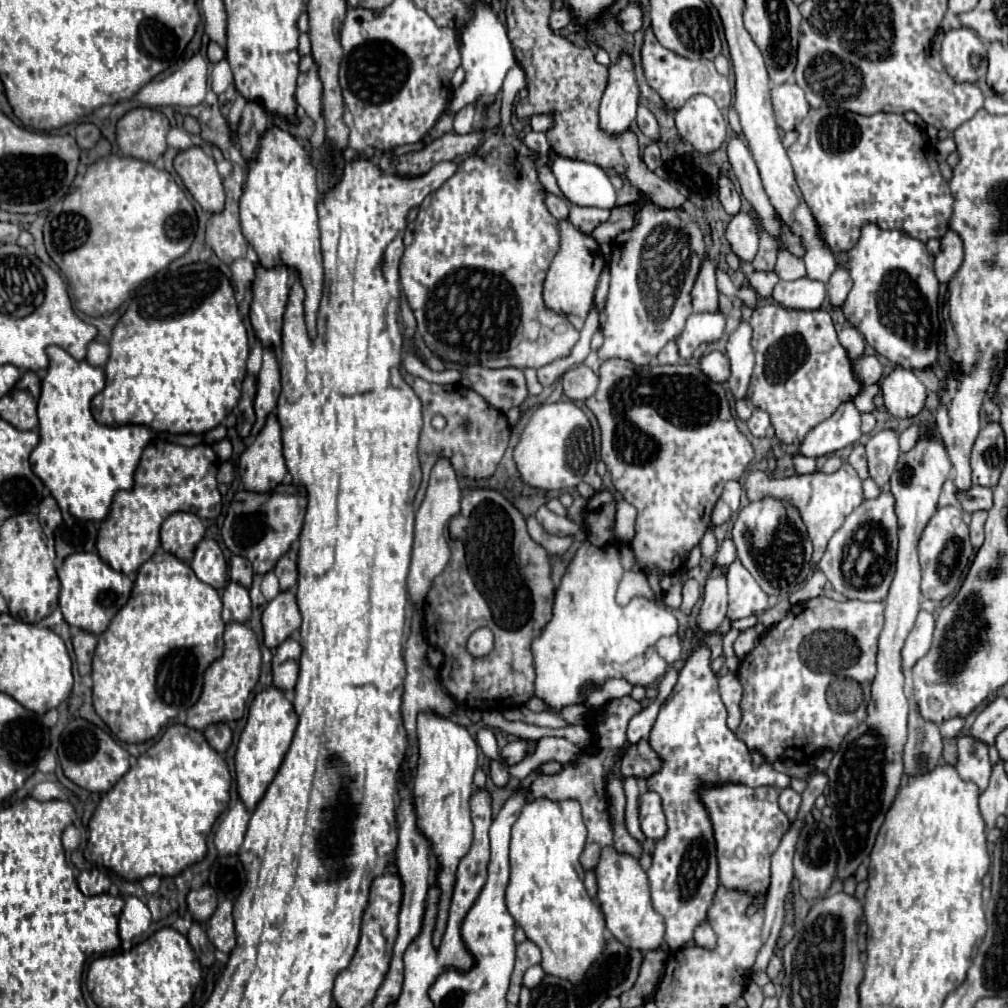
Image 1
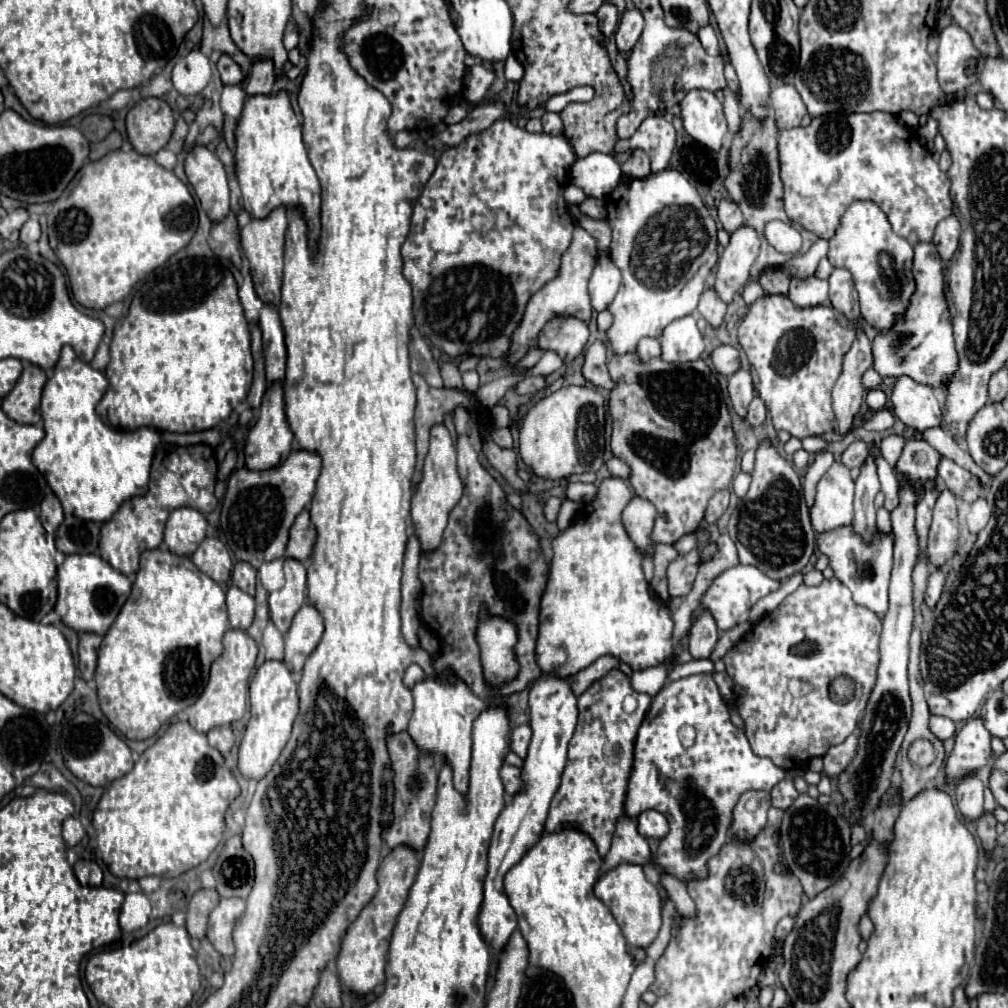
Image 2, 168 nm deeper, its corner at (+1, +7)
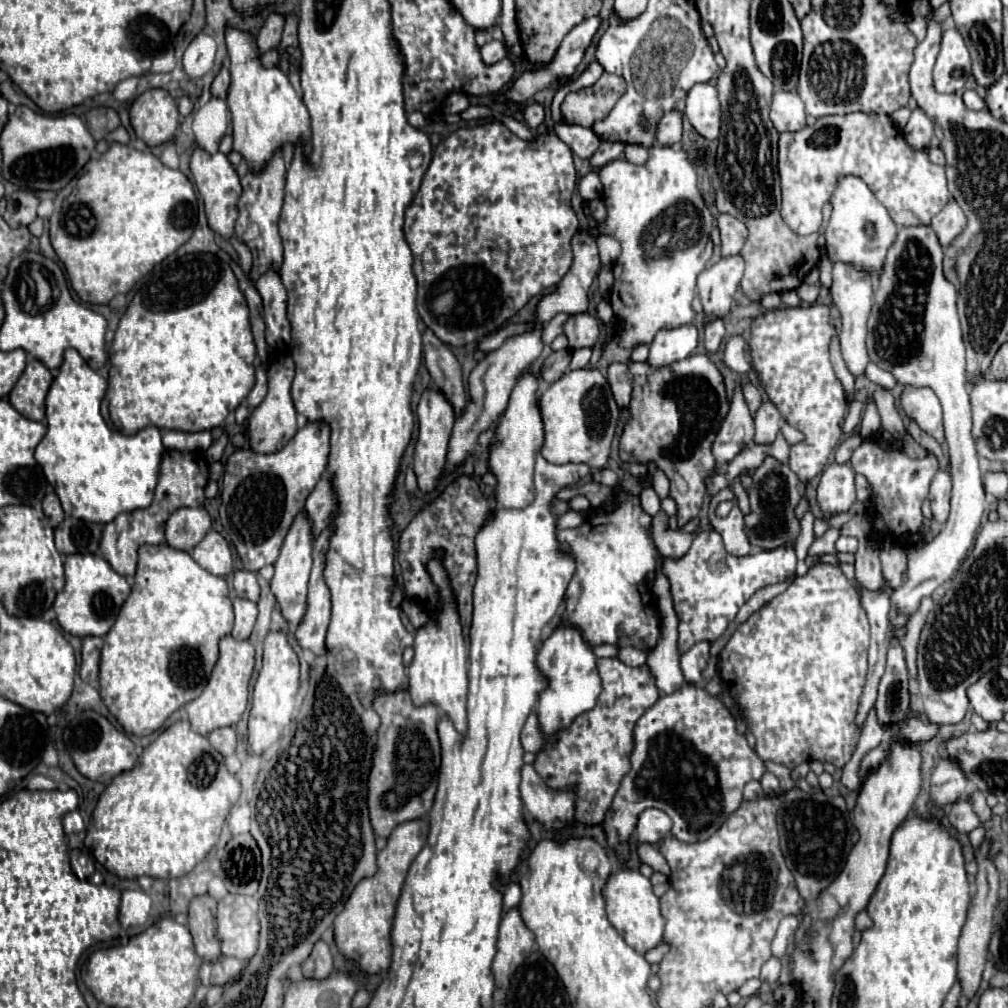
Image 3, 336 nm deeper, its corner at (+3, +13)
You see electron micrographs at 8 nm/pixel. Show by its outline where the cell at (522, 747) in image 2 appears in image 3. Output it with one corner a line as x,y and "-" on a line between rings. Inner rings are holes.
531,712
523,730
521,730
521,744
523,744
523,750
527,752
533,752
537,754
543,746
543,734
539,730
539,722
537,722
537,714

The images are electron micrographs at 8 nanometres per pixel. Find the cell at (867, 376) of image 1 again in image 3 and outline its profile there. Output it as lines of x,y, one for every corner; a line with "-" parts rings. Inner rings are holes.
931,226
901,228
885,270
879,276
879,286
873,296
873,310
869,316
867,350
871,362
891,372
903,386
929,386
941,406
945,422
945,444
949,452
953,494
951,512
945,528
921,550
909,554
907,582
893,592
891,634
901,636
903,624
911,612
919,608
921,598
931,596
945,580
951,580
969,548
975,542
977,528
989,502
983,490
979,472
979,458
971,436
971,408
965,374
965,344
957,316
957,292
943,276
943,252

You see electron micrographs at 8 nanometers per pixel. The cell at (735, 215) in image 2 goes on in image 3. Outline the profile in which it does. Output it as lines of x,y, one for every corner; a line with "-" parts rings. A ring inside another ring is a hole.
719,214
717,224
721,232
721,254
739,254
747,238
747,226
731,214

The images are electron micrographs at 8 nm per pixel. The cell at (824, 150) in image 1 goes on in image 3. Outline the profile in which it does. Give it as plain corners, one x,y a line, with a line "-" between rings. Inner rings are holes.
851,112
851,114
845,114
845,116
823,116
823,118
817,118
817,122
813,126
805,126
803,130
799,132
783,132
781,138
779,138
779,178
781,178
781,190
783,190
783,206
781,206
781,216
783,220
789,224
789,228
797,234
813,234
819,230
821,226
821,208
825,202
831,200
831,194
835,192
837,184
841,178
845,176
859,176
869,188
871,192
875,194
875,198
889,210
893,222
897,226
927,226
931,222
931,218
935,214
939,214
943,210
943,206
949,202
949,190
947,190
947,180
945,180
945,168
943,166
937,166
929,160
927,156
927,150
913,150
905,140
903,140
903,134
891,124
889,116
887,114
865,114
865,112

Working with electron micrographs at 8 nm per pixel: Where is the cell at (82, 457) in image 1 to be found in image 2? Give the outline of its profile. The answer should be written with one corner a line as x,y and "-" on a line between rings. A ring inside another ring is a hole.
65,346
55,374
43,390
41,416
45,438
33,452
33,464
45,476
63,510
91,522
111,520
125,500
147,492
151,462
161,442
159,432
151,428
129,432
105,426
95,412
105,390
107,378
79,360
71,346

